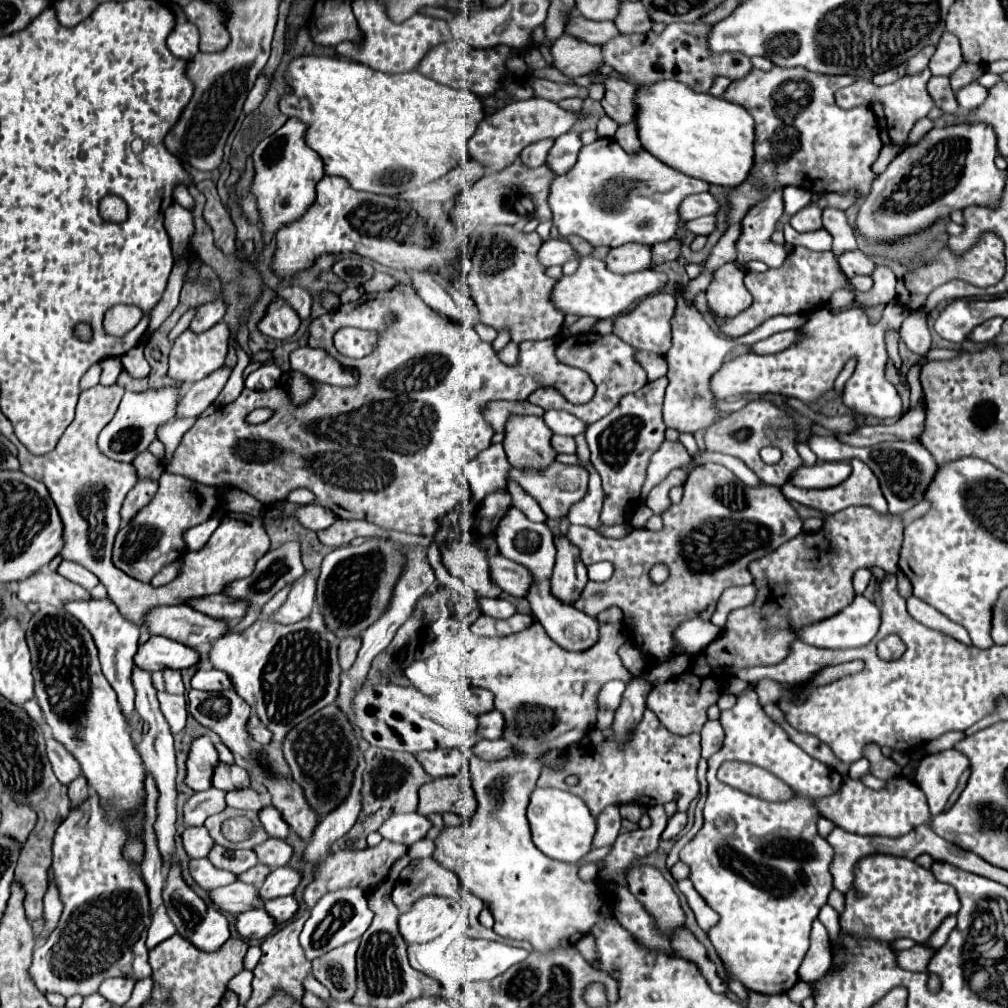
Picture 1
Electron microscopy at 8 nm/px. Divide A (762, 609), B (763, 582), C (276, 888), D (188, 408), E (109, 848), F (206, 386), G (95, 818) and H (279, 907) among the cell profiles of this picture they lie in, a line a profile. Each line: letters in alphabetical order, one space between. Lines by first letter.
A B
C
D F
E G
H

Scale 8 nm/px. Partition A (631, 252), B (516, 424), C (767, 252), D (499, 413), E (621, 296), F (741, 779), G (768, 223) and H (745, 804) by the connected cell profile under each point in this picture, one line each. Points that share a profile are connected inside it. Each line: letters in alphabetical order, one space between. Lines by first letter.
A
B
C G
D
E
F
H

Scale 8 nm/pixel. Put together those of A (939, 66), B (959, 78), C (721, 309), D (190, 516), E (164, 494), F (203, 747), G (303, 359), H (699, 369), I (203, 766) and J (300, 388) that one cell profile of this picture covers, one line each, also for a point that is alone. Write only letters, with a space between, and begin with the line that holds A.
A
B
C
D E
F I
G
H
J

